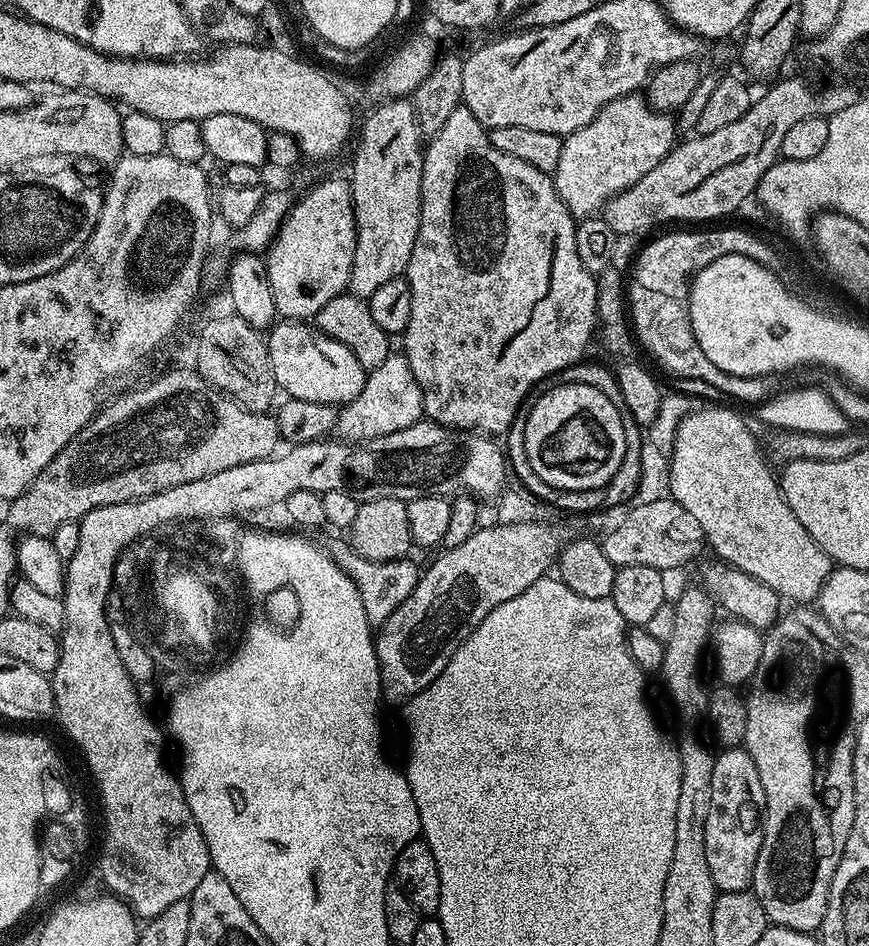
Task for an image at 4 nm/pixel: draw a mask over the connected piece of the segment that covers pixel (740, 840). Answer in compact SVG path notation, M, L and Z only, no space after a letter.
M728 746L717 755L714 762L714 779L710 782L710 814L706 814L706 862L710 866L710 878L714 878L717 893L746 892L752 887L754 862L758 862L758 850L762 850L764 826L764 791L758 778L758 766L750 758L747 748Z

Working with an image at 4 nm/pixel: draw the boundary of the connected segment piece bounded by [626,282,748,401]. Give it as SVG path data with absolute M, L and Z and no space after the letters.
M632 282L626 288L626 303L632 331L639 347L643 351L645 348L666 371L673 372L676 376L685 376L688 380L697 380L700 384L709 384L710 387L725 392L733 401L737 401L740 396L748 396L748 384L740 384L740 376L731 376L726 374L726 370L718 370L718 366L714 366L714 362L710 362L710 358L706 358L706 354L702 354L702 346L698 346L698 338L694 338L687 307L681 301L666 298L666 294L657 294L656 291L650 290L646 286Z

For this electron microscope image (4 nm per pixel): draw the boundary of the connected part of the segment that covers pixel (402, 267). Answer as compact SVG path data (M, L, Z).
M389 98L375 106L377 108L365 118L360 128L360 141L356 144L350 175L356 249L347 291L365 298L374 294L378 286L407 273L420 225L425 149L411 99Z

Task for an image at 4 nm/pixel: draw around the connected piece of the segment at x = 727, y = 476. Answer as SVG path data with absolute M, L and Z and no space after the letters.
M697 407L689 412L688 417L680 424L676 442L670 453L672 461L668 464L668 488L672 491L669 492L671 499L678 501L690 514L694 514L694 519L698 522L698 526L702 526L704 531L707 547L709 549L713 548L717 552L713 553L723 563L732 564L738 570L758 578L758 582L770 586L770 590L774 590L777 596L785 601L793 600L791 602L793 605L804 606L809 602L815 601L819 597L822 586L828 581L828 575L832 572L834 567L833 560L823 552L818 546L818 542L814 542L814 538L810 538L810 534L806 534L806 526L802 526L802 522L798 522L798 518L794 518L794 510L790 510L790 506L784 500L777 477L774 472L772 476L771 470L768 469L768 464L764 461L764 456L760 453L759 446L756 445L756 436L748 429L747 422L738 413L731 412L728 408L699 408Z

